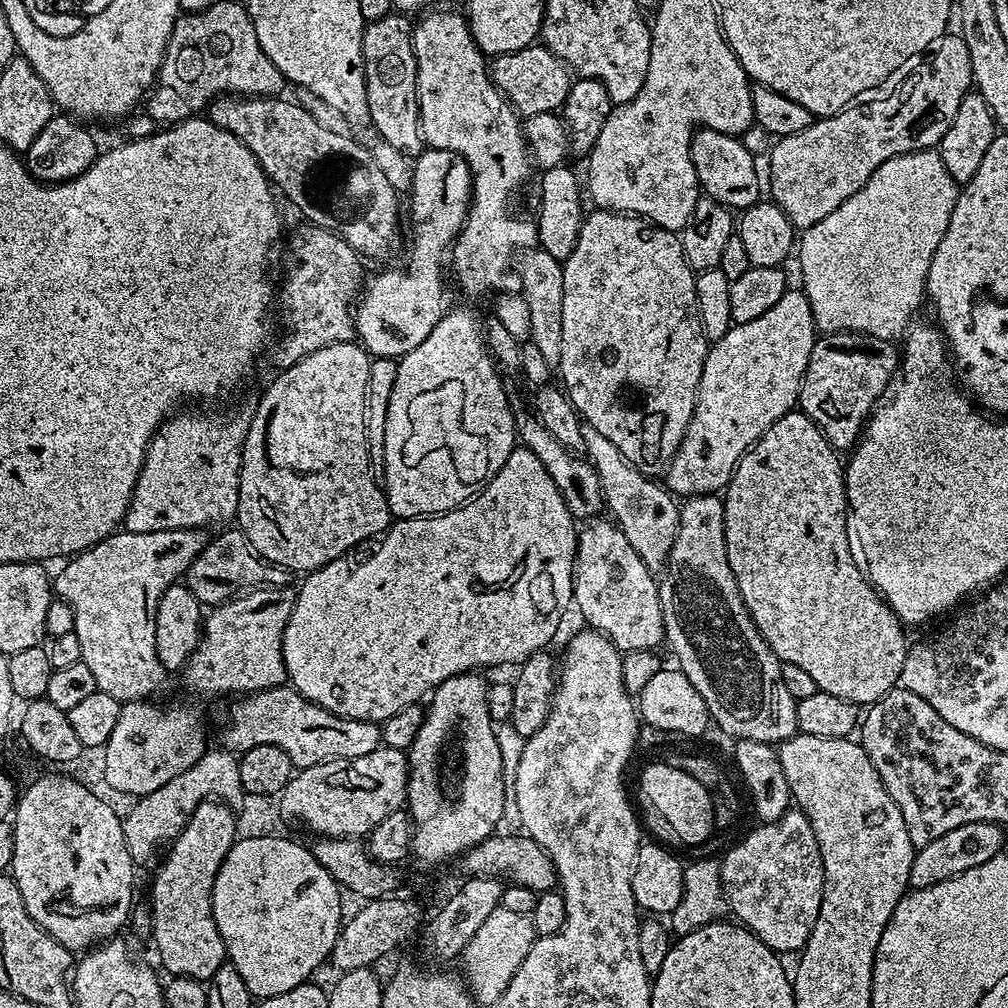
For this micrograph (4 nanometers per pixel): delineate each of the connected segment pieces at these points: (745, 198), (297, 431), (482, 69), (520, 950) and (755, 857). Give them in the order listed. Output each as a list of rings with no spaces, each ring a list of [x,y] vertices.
[[[698,128],[692,136],[690,154],[701,193],[730,210],[749,208],[762,199],[762,172],[756,169],[756,160],[744,142],[743,139],[709,128]]]
[[[359,343],[331,344],[322,350],[314,350],[314,354],[306,354],[294,366],[277,371],[272,385],[264,392],[264,397],[257,402],[252,412],[252,421],[246,430],[246,438],[242,446],[242,462],[240,463],[240,489],[238,490],[238,506],[236,507],[235,523],[241,532],[246,534],[253,550],[260,559],[277,567],[287,568],[289,573],[307,574],[316,571],[324,564],[337,560],[361,544],[371,541],[388,531],[388,525],[393,523],[392,511],[388,508],[388,500],[384,489],[378,483],[378,477],[373,474],[368,465],[368,439],[364,433],[364,403],[366,402],[366,382],[370,378],[372,360]]]
[[[478,45],[452,46],[452,52],[448,50],[444,56],[452,56],[452,70],[432,72],[426,64],[422,74],[416,74],[416,85],[425,145],[457,152],[472,172],[472,206],[450,249],[450,264],[452,260],[457,278],[472,284],[476,292],[497,288],[516,294],[521,291],[521,273],[512,269],[516,248],[532,250],[538,244],[535,219],[512,213],[512,199],[520,184],[527,182],[530,169],[522,120],[493,84],[485,53]]]
[[[496,908],[494,914],[490,914],[490,918],[482,922],[482,926],[470,938],[462,953],[462,961],[464,960],[462,972],[472,995],[476,998],[477,1005],[496,1005],[498,998],[502,998],[506,986],[510,986],[510,978],[514,978],[518,966],[522,966],[522,958],[530,954],[530,946],[536,937],[531,916],[513,914],[511,910],[505,908]]]
[[[789,810],[784,815],[779,816],[776,820],[760,822],[755,825],[757,828],[753,830],[749,836],[744,836],[725,856],[720,860],[720,881],[724,887],[724,898],[730,912],[733,912],[735,919],[739,921],[743,927],[748,928],[762,942],[766,942],[766,946],[770,946],[772,951],[777,954],[785,954],[784,952],[799,953],[800,949],[808,943],[810,938],[810,930],[814,930],[814,922],[818,922],[818,914],[822,906],[822,890],[824,889],[824,863],[822,862],[822,854],[818,850],[818,838],[814,836],[814,830],[810,826],[810,822],[804,818],[804,813],[799,810]]]

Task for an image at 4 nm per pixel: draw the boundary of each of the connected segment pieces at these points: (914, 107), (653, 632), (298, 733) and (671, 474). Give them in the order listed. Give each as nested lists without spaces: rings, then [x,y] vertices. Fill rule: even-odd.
[[[945,34],[934,38],[934,42],[930,42],[924,55],[911,68],[912,73],[905,78],[904,85],[897,92],[892,92],[881,100],[868,98],[863,102],[853,103],[833,116],[813,119],[810,127],[802,130],[802,134],[781,136],[773,143],[776,145],[768,156],[766,184],[767,187],[768,184],[772,187],[771,199],[786,214],[793,229],[803,230],[814,226],[814,222],[822,222],[822,218],[826,218],[826,214],[834,214],[834,210],[838,210],[838,206],[842,206],[846,198],[858,194],[858,190],[866,186],[870,174],[874,174],[874,170],[878,170],[882,162],[902,154],[935,149],[942,134],[950,130],[950,122],[954,122],[954,114],[958,114],[962,98],[973,87],[970,50],[966,50],[966,42],[959,34]]]
[[[604,518],[591,521],[589,528],[581,527],[576,542],[576,570],[572,582],[574,604],[584,615],[584,620],[589,629],[609,636],[620,649],[621,653],[630,650],[659,649],[665,643],[664,615],[660,605],[660,585],[653,569],[642,562],[638,550],[626,542],[626,534],[615,523]]]
[[[291,686],[250,692],[232,702],[224,716],[219,743],[227,751],[237,754],[254,750],[254,746],[278,746],[278,750],[286,750],[293,769],[299,770],[331,760],[362,758],[362,754],[370,754],[382,744],[379,723],[334,714],[310,702]]]
[[[789,290],[782,294],[782,298],[778,298],[777,304],[766,310],[766,314],[762,314],[762,318],[754,318],[754,322],[745,324],[733,324],[723,338],[709,347],[690,426],[686,430],[684,441],[680,443],[676,457],[666,468],[666,487],[669,492],[680,498],[691,498],[716,494],[727,489],[734,470],[749,448],[762,438],[765,430],[778,422],[778,418],[797,407],[800,384],[804,380],[810,354],[816,349],[817,339],[810,302],[803,291]]]

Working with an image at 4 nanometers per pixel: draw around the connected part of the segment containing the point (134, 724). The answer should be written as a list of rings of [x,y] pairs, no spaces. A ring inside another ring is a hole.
[[[146,699],[121,703],[118,723],[102,749],[105,782],[114,791],[125,792],[131,798],[154,794],[154,790],[166,786],[170,778],[194,766],[210,748],[204,737],[204,724],[194,709],[184,704],[163,708],[152,703],[156,702]]]

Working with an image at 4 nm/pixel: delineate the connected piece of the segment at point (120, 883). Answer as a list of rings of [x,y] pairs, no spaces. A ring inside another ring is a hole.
[[[52,770],[49,776],[40,776],[28,785],[23,785],[19,793],[14,815],[11,817],[14,854],[10,865],[12,881],[26,902],[26,910],[46,934],[50,934],[62,946],[80,954],[93,946],[99,946],[113,939],[114,932],[108,928],[88,928],[105,920],[112,924],[115,920],[129,919],[134,907],[132,901],[132,871],[134,865],[130,850],[126,850],[126,838],[122,834],[124,825],[121,813],[115,812],[96,792],[91,792],[84,784],[59,776]]]

